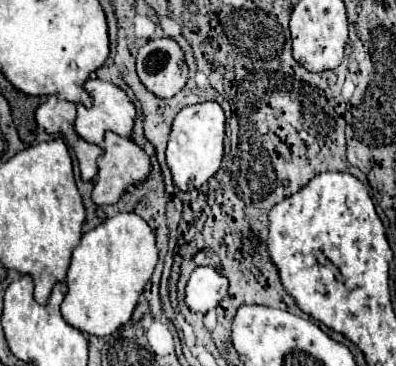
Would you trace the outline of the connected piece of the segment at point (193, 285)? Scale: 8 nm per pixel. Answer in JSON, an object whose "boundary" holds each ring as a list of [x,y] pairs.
{"boundary":[[[198,266],[186,284],[186,304],[192,312],[208,312],[228,294],[228,278],[214,266]]]}

